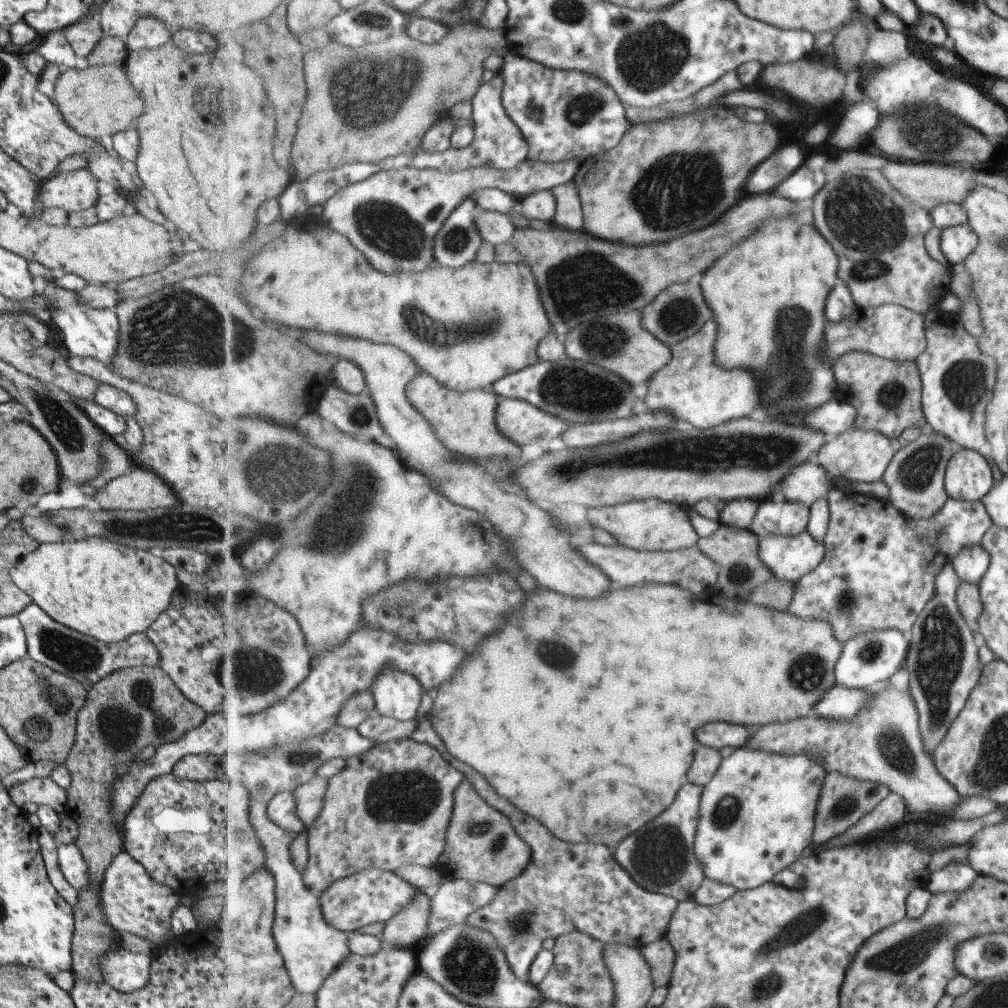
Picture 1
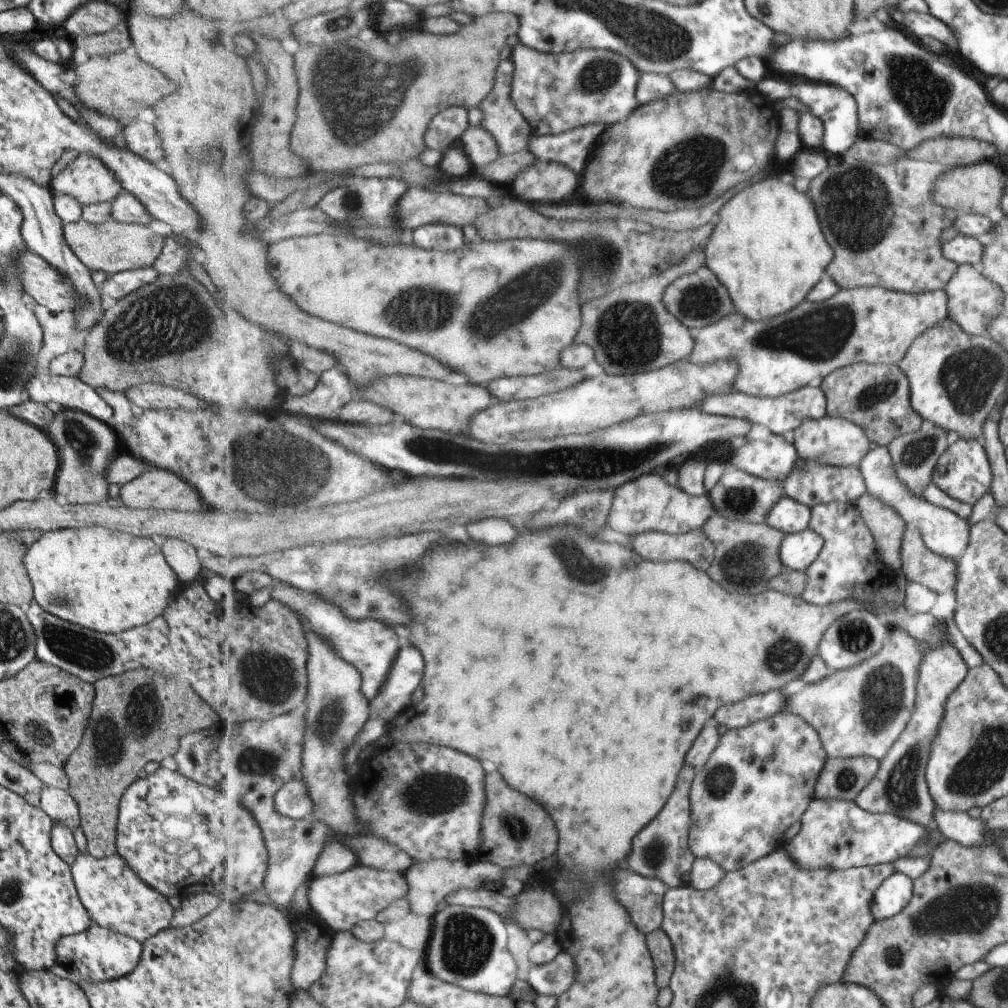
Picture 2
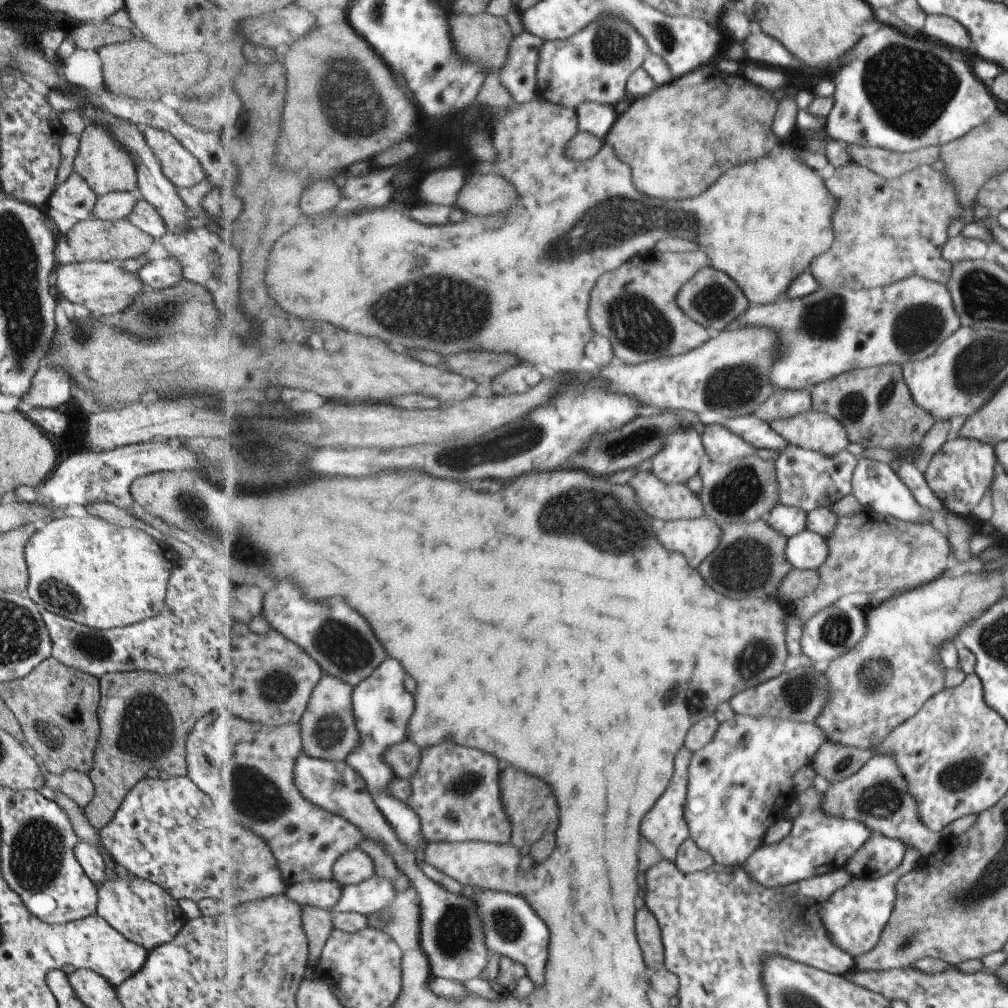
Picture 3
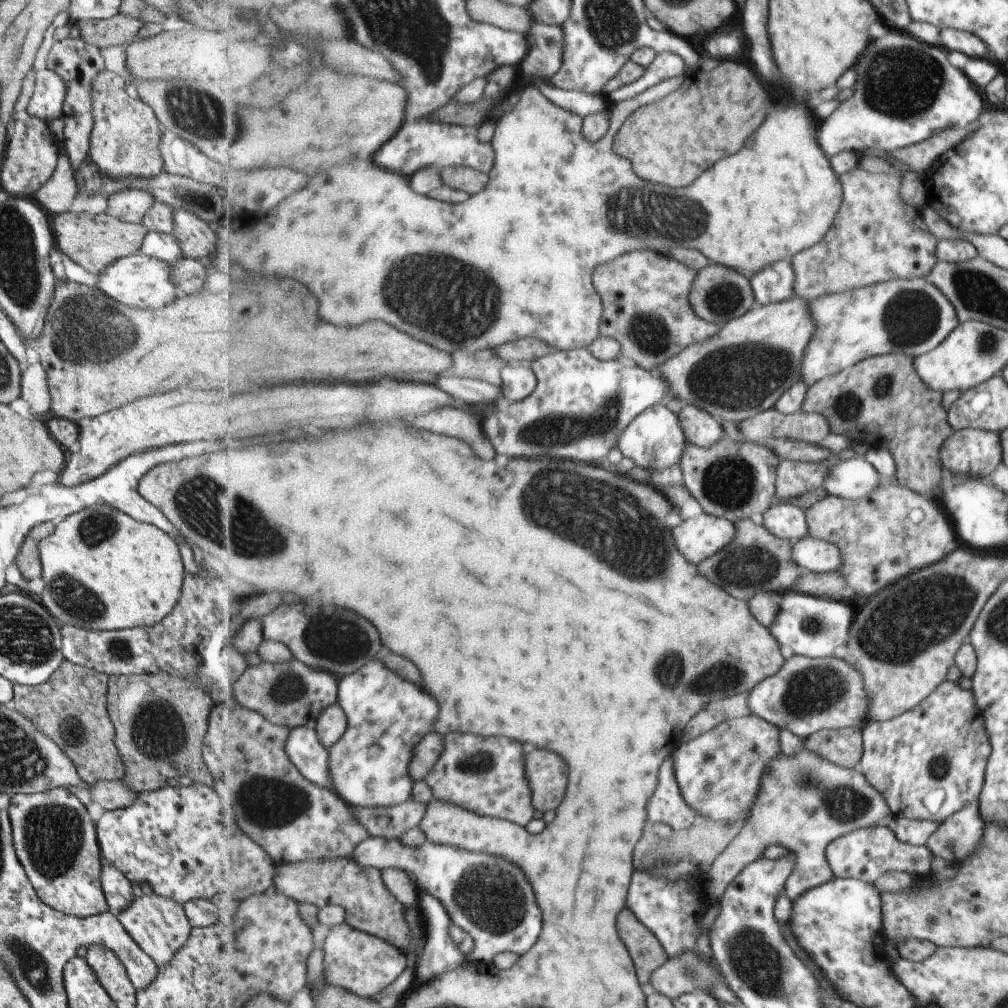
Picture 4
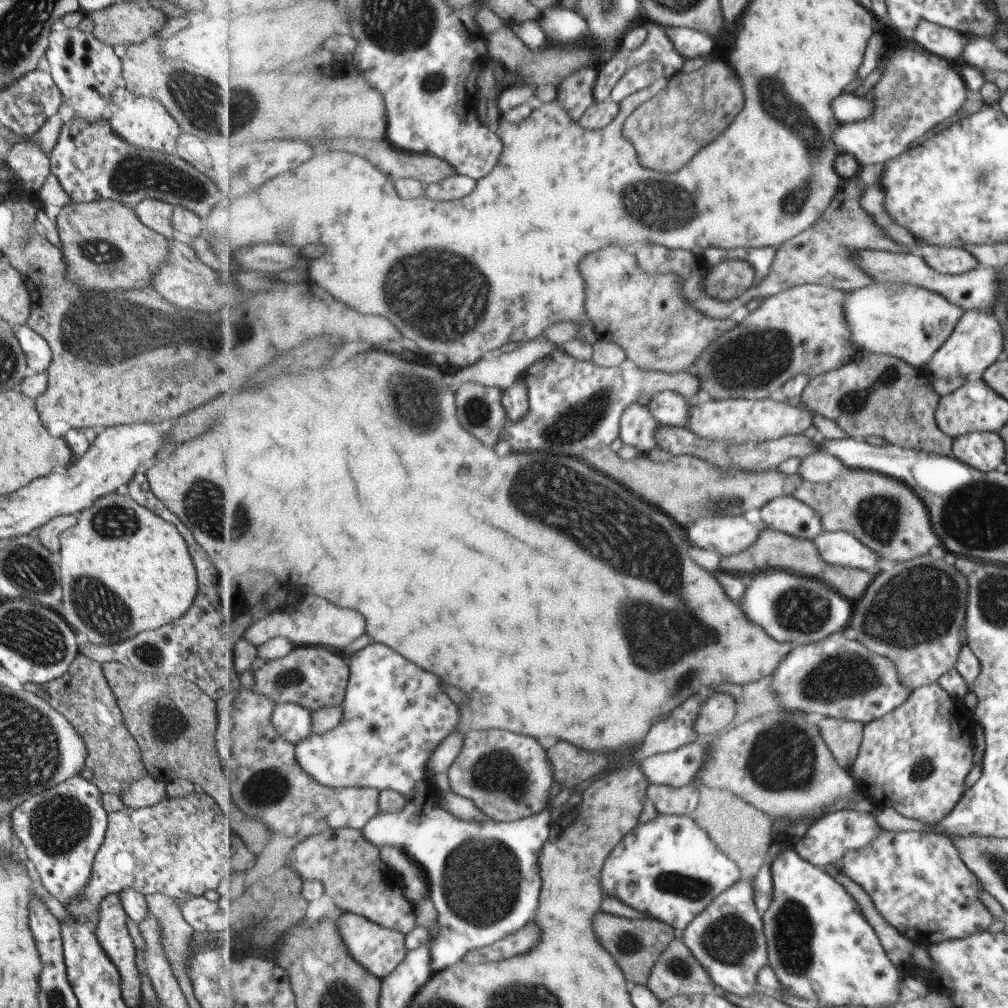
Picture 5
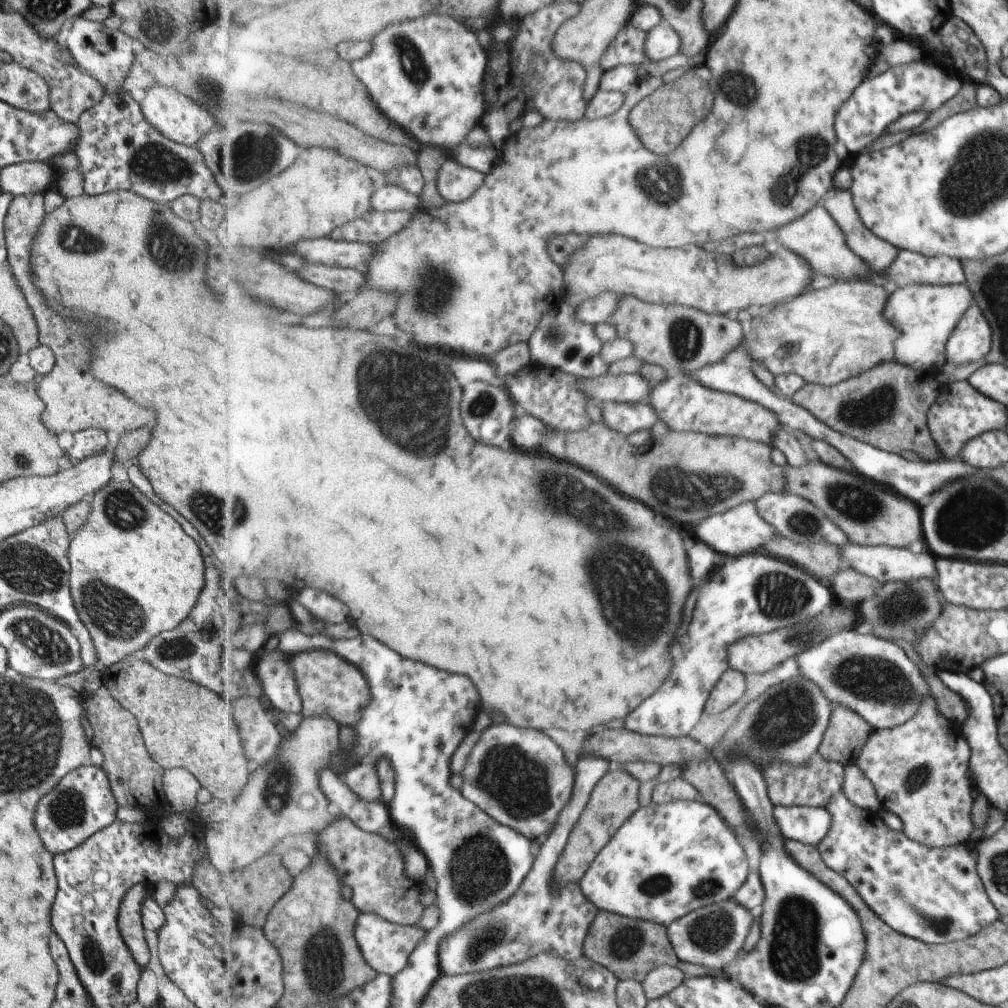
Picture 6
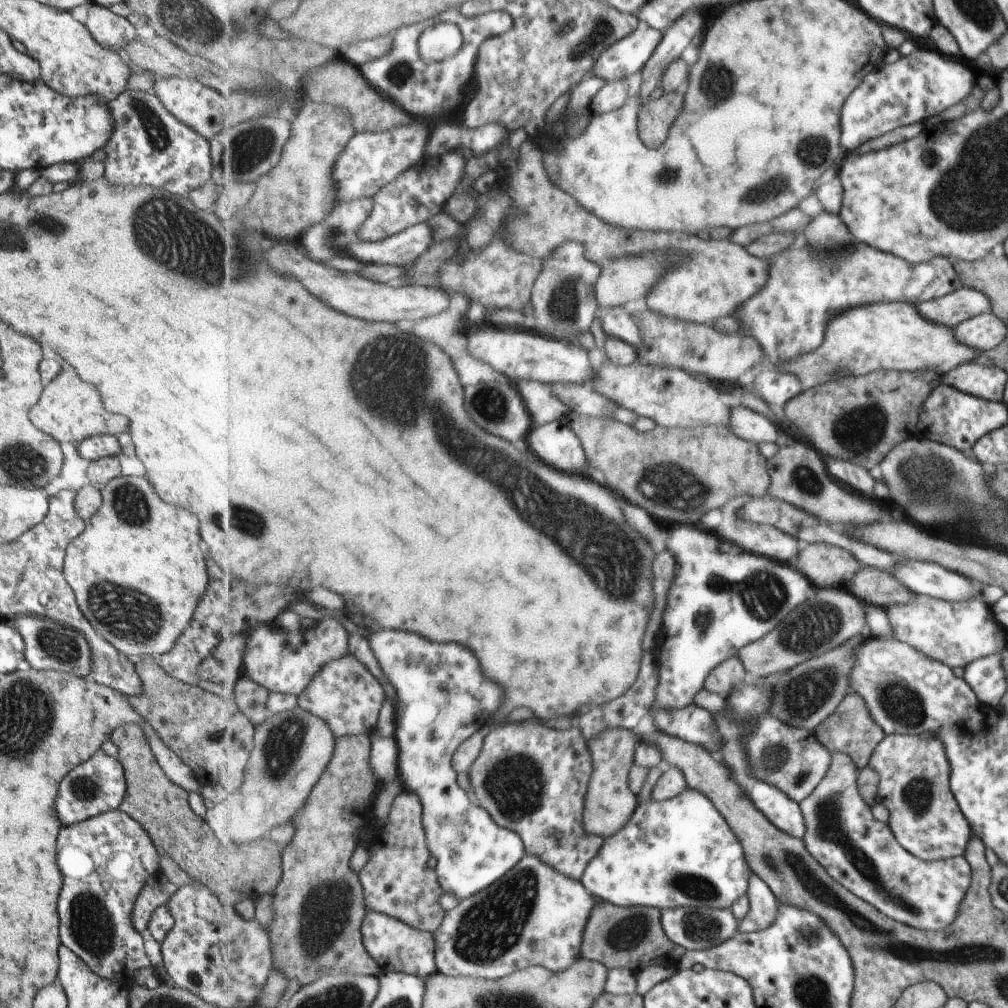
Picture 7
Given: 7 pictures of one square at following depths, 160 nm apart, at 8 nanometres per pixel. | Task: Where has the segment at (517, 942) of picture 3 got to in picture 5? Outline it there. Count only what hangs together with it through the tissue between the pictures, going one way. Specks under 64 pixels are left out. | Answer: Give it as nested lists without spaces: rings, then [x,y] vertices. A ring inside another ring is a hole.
[[[373,644],[367,645],[362,650],[359,650],[347,659],[350,666],[350,682],[346,693],[344,704],[344,718],[342,725],[335,728],[331,733],[313,733],[311,738],[299,742],[296,748],[296,758],[299,765],[311,776],[315,778],[323,786],[329,786],[329,788],[375,788],[375,790],[392,790],[396,791],[400,795],[404,796],[407,801],[407,806],[403,810],[395,811],[394,813],[380,814],[374,820],[372,820],[366,828],[363,830],[363,836],[379,850],[382,846],[396,847],[403,852],[409,861],[413,862],[424,873],[426,879],[426,888],[429,890],[428,894],[430,900],[433,902],[434,907],[437,910],[438,927],[436,928],[436,935],[433,940],[428,942],[429,948],[431,948],[431,954],[433,954],[433,966],[435,966],[435,973],[443,971],[444,969],[455,966],[456,963],[463,963],[463,958],[467,958],[467,954],[471,954],[474,950],[479,948],[485,948],[507,938],[509,934],[525,928],[527,924],[531,924],[531,920],[537,917],[538,909],[540,906],[540,893],[542,890],[542,874],[541,866],[539,866],[539,860],[541,860],[541,852],[545,848],[545,842],[551,837],[551,828],[554,820],[551,819],[551,810],[547,808],[540,814],[533,814],[528,818],[517,820],[516,822],[503,823],[502,821],[495,822],[477,822],[477,820],[461,820],[461,818],[455,818],[449,810],[445,810],[441,804],[439,804],[439,792],[430,787],[430,774],[429,774],[429,760],[433,756],[433,752],[439,748],[439,744],[449,736],[456,732],[459,725],[459,718],[461,718],[461,710],[459,706],[455,706],[455,702],[449,698],[449,694],[445,692],[443,688],[443,680],[437,676],[437,674],[431,674],[423,668],[419,668],[415,662],[409,662],[405,656],[397,654],[395,650],[391,650],[389,646],[385,644]]]

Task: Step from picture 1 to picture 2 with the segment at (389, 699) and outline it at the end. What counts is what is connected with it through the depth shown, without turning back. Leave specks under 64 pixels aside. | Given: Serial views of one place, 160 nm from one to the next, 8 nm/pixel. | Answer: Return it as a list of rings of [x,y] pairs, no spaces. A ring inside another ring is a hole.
[[[274,581],[271,588],[271,600],[291,609],[298,616],[300,623],[304,625],[304,630],[312,631],[326,639],[341,658],[350,662],[362,674],[362,691],[369,702],[378,697],[401,646],[397,632],[379,620],[371,620],[371,618],[357,620],[348,617],[336,602],[330,601],[313,590],[301,589],[281,581]]]

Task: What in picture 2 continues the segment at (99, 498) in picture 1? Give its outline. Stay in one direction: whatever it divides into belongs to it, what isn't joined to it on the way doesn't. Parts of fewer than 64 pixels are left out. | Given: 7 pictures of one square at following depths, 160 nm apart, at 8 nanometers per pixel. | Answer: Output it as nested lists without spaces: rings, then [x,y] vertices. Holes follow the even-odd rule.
[[[147,468],[145,472],[122,484],[119,491],[119,499],[130,509],[151,510],[161,509],[168,511],[181,511],[184,513],[205,513],[207,506],[203,504],[196,490],[188,485],[179,475],[171,471]]]

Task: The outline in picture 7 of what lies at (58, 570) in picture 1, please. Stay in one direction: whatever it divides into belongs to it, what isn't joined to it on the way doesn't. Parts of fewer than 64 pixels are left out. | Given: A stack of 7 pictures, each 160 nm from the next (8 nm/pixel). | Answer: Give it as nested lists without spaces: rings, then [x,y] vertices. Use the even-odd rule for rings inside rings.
[[[117,476],[100,489],[101,504],[64,552],[63,576],[71,587],[75,602],[91,628],[126,657],[166,653],[192,618],[194,608],[207,586],[203,552],[199,548],[197,516],[181,510],[179,505],[163,502],[143,477]],[[117,626],[157,626],[155,634],[143,642],[133,642],[117,634]]]

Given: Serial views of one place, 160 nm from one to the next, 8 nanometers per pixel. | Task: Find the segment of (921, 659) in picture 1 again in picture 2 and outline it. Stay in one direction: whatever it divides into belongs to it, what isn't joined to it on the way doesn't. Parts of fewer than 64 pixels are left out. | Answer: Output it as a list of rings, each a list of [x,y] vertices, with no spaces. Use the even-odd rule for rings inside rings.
[[[926,643],[922,645],[926,650],[924,650],[924,656],[918,670],[917,702],[919,703],[919,714],[915,714],[915,718],[911,718],[911,726],[907,726],[907,730],[903,730],[903,734],[899,734],[901,736],[899,742],[893,742],[891,750],[886,752],[886,757],[879,760],[878,773],[856,796],[855,802],[870,813],[887,813],[904,818],[921,827],[931,827],[934,822],[935,806],[925,779],[925,766],[930,751],[930,742],[938,729],[938,722],[942,721],[943,705],[946,705],[946,700],[950,697],[950,694],[965,680],[968,666],[963,662],[959,651],[951,643],[942,644],[934,649],[927,647]]]

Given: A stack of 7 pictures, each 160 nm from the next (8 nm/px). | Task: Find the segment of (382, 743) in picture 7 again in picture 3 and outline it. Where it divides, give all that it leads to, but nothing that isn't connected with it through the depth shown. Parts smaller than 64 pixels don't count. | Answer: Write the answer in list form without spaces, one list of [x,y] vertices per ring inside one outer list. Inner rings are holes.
[[[211,710],[205,713],[199,720],[193,725],[189,734],[186,736],[185,741],[186,748],[186,776],[189,777],[191,782],[195,783],[195,786],[199,787],[199,790],[206,794],[214,806],[222,811],[234,811],[235,816],[243,826],[249,827],[252,831],[255,831],[258,835],[262,836],[267,844],[272,848],[275,858],[278,860],[279,870],[282,872],[282,877],[288,886],[294,885],[298,882],[307,881],[309,879],[333,879],[334,878],[334,866],[345,853],[349,853],[352,850],[357,849],[364,841],[364,834],[359,830],[358,826],[355,826],[352,822],[349,822],[342,816],[333,814],[320,806],[314,805],[311,801],[307,801],[302,796],[302,792],[297,788],[296,784],[296,762],[298,756],[304,752],[304,736],[302,733],[302,726],[300,723],[283,725],[281,727],[268,727],[267,725],[248,721],[247,719],[238,717],[234,711],[231,714],[225,714],[222,710]]]

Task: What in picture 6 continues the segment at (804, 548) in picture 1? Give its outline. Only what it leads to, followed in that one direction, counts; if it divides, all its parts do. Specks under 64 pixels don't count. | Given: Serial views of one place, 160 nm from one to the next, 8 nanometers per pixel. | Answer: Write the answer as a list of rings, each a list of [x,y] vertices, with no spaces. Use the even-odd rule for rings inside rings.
[[[853,541],[845,546],[839,546],[841,556],[843,556],[844,566],[865,574],[879,583],[894,582],[915,582],[915,580],[929,580],[936,584],[936,574],[934,568],[935,557],[928,550],[918,554],[909,552],[907,548],[891,548],[887,546],[859,545]]]

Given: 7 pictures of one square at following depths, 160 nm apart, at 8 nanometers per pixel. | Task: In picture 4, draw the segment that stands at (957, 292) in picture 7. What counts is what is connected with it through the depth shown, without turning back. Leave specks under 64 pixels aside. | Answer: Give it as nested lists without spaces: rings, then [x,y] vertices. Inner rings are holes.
[[[925,277],[889,279],[887,282],[860,289],[828,294],[810,302],[810,307],[818,330],[806,350],[802,366],[802,380],[808,386],[874,356],[893,353],[907,355],[913,359],[929,353],[960,323],[957,312],[946,295],[937,290]]]

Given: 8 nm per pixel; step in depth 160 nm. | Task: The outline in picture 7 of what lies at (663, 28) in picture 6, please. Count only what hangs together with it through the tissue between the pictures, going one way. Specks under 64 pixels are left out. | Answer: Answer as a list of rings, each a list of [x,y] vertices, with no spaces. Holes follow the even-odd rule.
[[[640,21],[633,33],[607,47],[596,60],[594,77],[606,83],[639,74],[659,46],[664,34],[653,25]]]

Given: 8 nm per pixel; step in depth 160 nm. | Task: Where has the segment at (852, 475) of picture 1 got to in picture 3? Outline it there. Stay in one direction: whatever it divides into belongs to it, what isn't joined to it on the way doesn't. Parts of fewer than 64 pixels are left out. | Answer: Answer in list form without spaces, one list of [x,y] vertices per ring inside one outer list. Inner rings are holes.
[[[811,410],[791,418],[775,419],[769,424],[791,445],[826,455],[845,451],[850,442],[846,426],[834,416],[819,411]]]

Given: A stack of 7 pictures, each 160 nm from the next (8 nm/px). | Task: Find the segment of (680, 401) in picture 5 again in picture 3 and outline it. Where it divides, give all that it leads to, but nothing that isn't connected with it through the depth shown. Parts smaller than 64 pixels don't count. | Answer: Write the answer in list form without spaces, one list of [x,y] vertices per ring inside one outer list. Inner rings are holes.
[[[721,424],[703,425],[701,438],[707,458],[715,463],[728,463],[735,459],[756,456],[753,452],[757,447]]]

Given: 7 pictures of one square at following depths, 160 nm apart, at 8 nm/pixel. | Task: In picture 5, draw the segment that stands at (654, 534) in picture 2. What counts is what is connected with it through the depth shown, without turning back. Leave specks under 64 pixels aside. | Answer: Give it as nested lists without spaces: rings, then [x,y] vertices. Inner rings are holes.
[[[744,515],[699,518],[687,530],[694,546],[711,551],[719,558],[745,551],[761,536],[759,528],[753,528]]]

